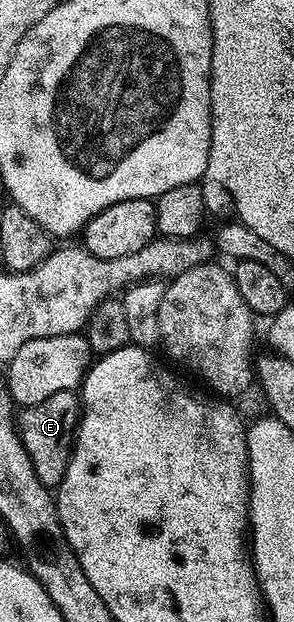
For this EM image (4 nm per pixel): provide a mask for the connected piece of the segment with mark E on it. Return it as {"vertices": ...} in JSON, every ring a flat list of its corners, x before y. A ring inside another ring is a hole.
{"vertices":[[73,389,57,391,57,395,49,395,49,399,44,399,41,403,28,405,18,414,19,437,33,463,33,471,37,471,37,479,41,479,43,485,58,487,61,479,65,479,71,451,75,448,80,416,81,397]]}

